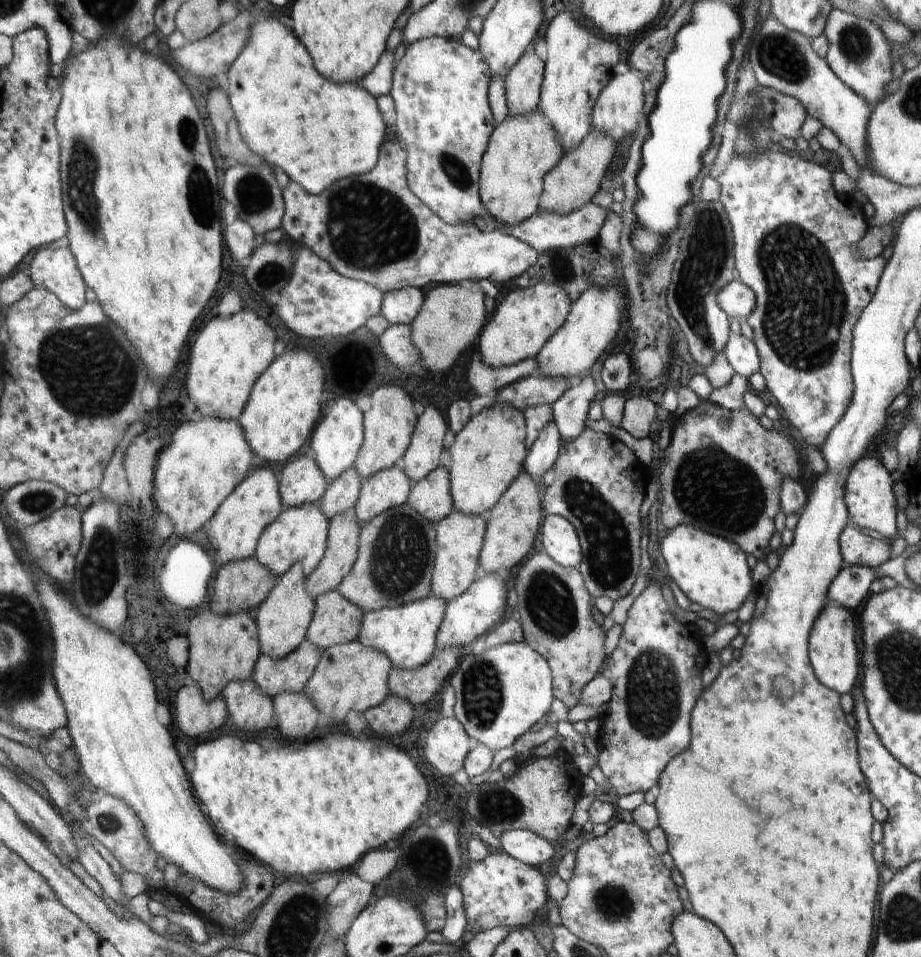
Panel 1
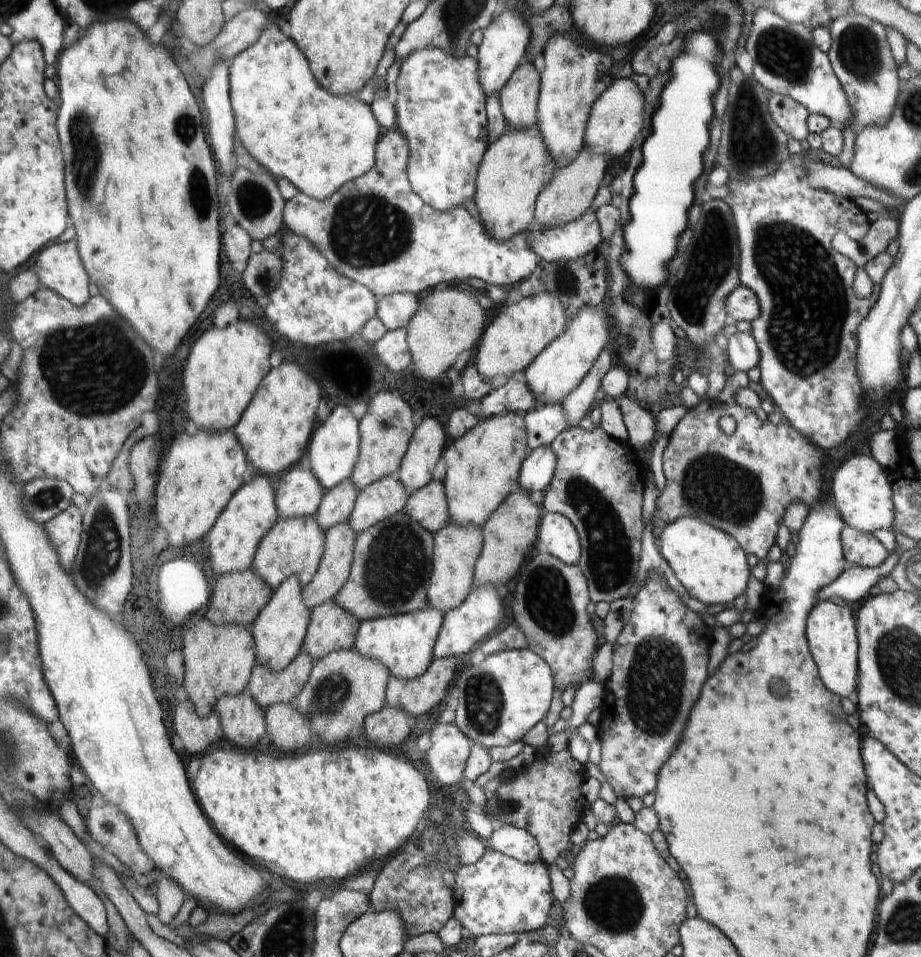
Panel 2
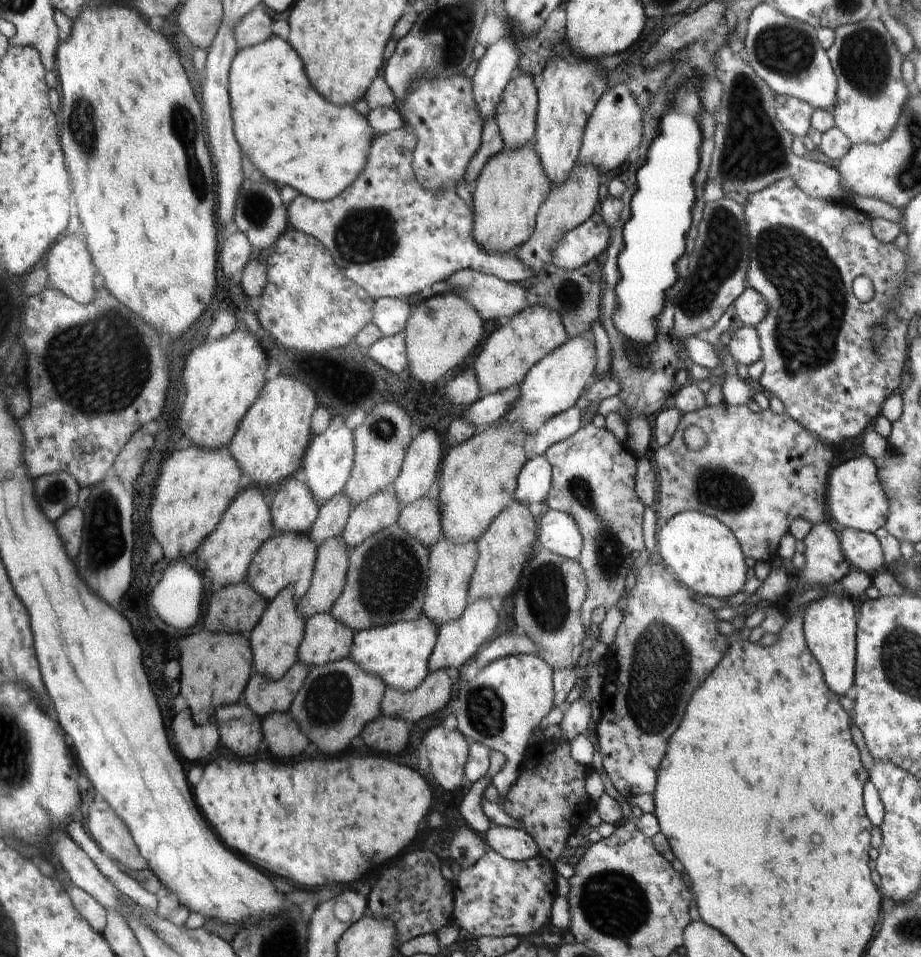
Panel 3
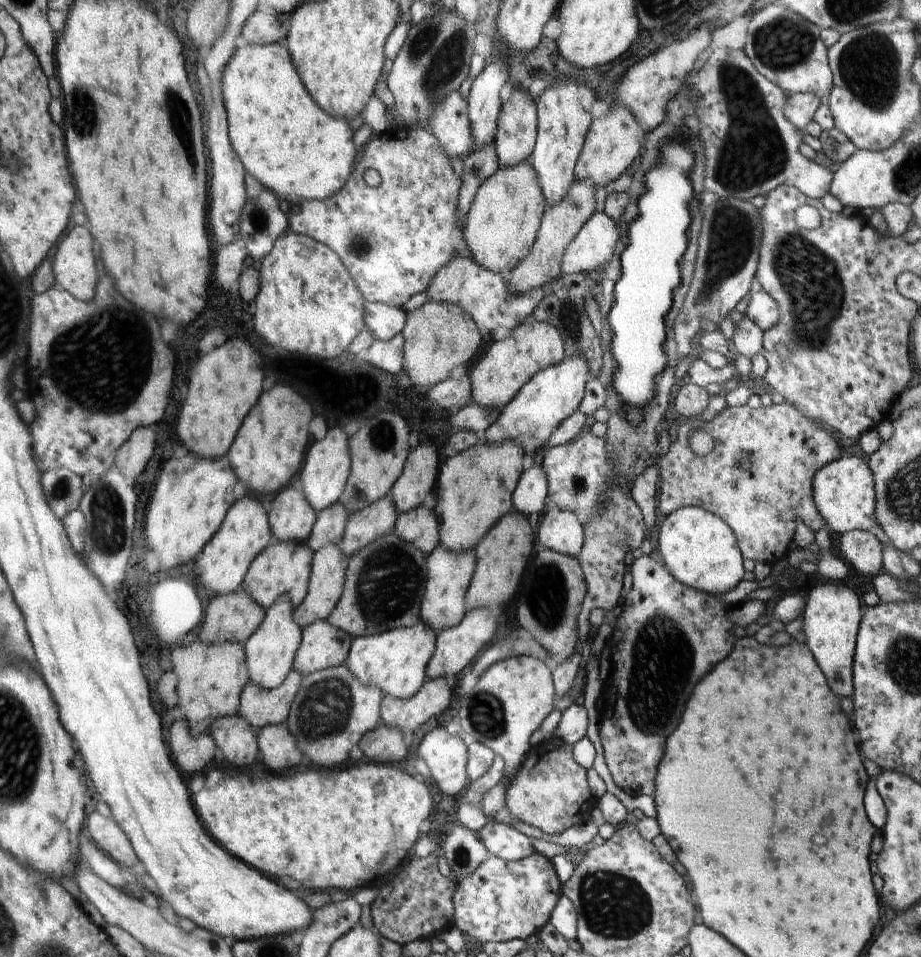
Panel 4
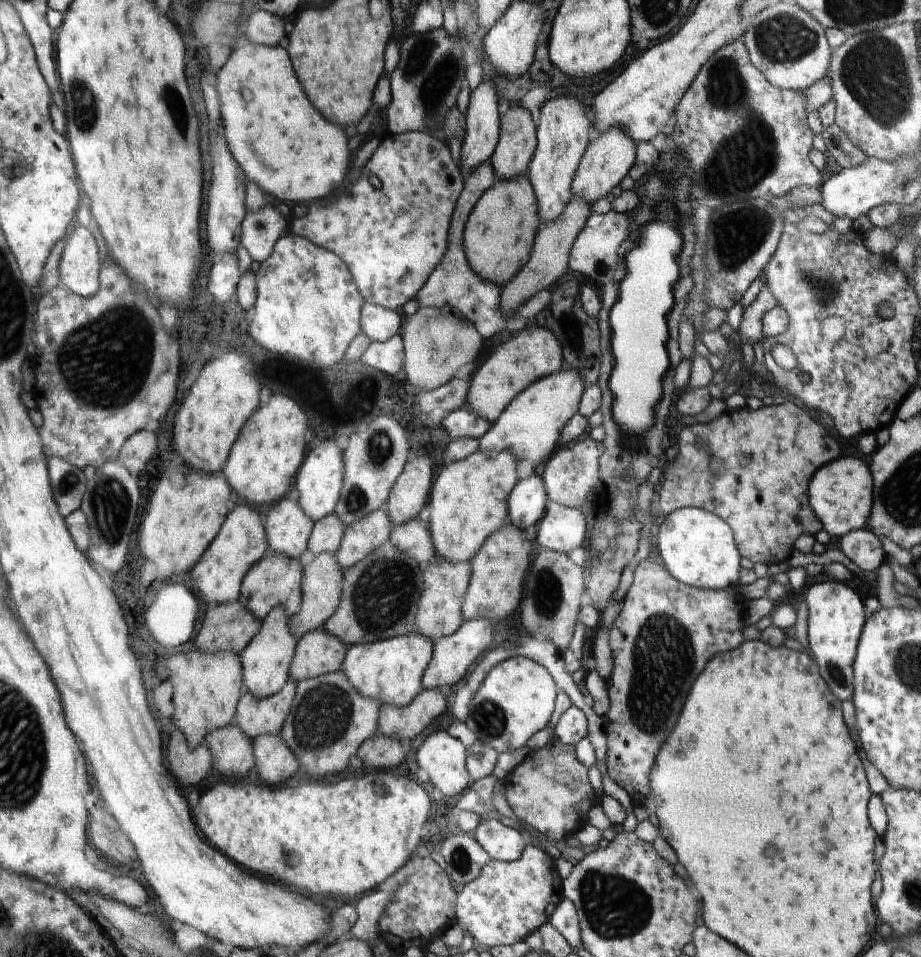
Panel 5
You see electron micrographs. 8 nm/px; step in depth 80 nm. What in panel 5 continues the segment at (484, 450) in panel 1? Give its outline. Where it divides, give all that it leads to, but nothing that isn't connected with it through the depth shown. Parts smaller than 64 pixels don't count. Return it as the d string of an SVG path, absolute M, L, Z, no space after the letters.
M476 450L468 458L450 462L442 468L434 480L428 499L432 508L429 528L435 555L438 554L448 562L469 562L484 544L484 540L508 521L508 497L518 482L517 466L518 460L510 450L502 450L496 458L490 458L482 450Z

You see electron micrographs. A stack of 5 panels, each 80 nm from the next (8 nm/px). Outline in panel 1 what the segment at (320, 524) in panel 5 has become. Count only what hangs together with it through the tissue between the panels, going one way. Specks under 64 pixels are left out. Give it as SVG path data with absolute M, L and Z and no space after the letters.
M355 466L342 472L328 484L328 489L319 506L332 522L336 514L352 512L355 509L361 488L361 477Z

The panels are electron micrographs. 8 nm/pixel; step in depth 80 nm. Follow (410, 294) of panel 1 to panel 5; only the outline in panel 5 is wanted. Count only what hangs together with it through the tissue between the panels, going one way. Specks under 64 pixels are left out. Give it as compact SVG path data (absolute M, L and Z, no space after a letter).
M365 303L361 311L362 333L371 342L384 343L401 332L404 319L405 316L399 310Z

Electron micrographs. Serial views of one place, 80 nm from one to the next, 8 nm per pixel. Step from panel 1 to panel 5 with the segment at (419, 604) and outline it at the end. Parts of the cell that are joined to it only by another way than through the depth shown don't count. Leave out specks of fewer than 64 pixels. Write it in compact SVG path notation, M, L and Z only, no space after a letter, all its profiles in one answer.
M415 631L404 636L348 647L341 672L348 676L348 682L358 694L362 694L362 698L404 709L423 690L422 678L432 660L432 654L432 640Z

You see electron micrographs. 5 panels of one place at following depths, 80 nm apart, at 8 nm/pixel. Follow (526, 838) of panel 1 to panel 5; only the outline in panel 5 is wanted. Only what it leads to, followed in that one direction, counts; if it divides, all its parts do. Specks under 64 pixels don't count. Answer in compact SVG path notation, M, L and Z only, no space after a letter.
M484 819L472 833L478 844L488 852L490 859L503 862L518 860L526 848L521 834L497 819Z

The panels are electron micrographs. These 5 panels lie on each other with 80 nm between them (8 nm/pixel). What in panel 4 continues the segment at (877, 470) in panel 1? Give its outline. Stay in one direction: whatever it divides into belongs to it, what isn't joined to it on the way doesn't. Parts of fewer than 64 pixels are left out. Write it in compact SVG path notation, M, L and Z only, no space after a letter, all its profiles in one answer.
M844 457L822 468L814 478L813 500L818 513L833 533L842 535L849 531L863 531L872 534L881 544L890 543L875 518L875 481L869 464L864 460Z

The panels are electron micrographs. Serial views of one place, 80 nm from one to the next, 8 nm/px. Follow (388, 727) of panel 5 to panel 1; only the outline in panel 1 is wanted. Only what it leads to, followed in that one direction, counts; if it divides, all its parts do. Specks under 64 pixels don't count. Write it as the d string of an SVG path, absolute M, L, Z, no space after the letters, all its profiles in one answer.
M448 646L435 652L429 662L416 670L392 666L387 681L389 694L406 698L413 708L426 704L438 697L442 684L456 670L462 652L466 651L458 646Z

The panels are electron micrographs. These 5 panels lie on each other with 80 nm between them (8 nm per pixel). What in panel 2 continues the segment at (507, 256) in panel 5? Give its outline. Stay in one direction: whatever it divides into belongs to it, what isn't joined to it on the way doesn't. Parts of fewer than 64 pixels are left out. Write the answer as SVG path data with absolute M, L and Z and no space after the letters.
M537 125L528 130L506 129L487 147L477 171L474 204L484 230L498 242L513 240L514 234L529 232L538 194L551 181L555 170Z

